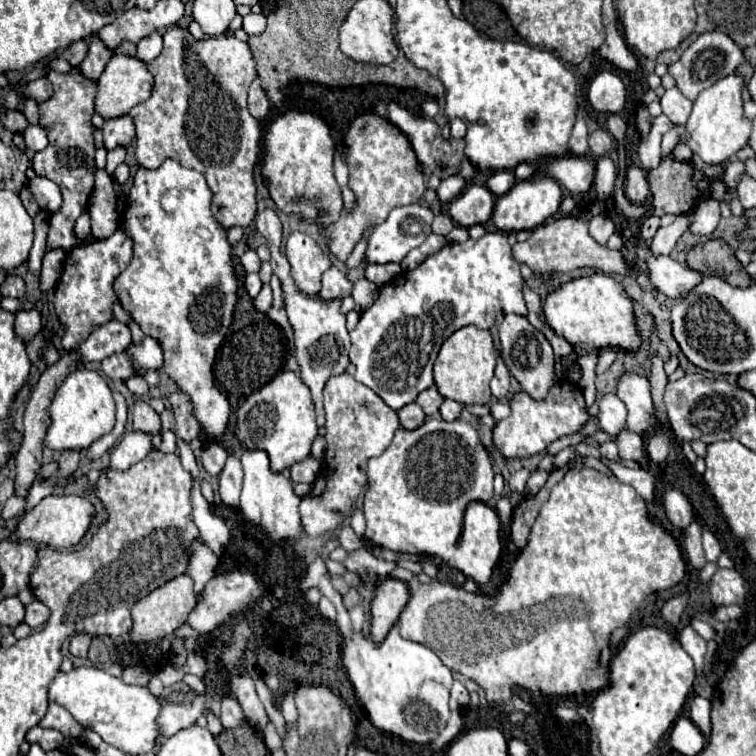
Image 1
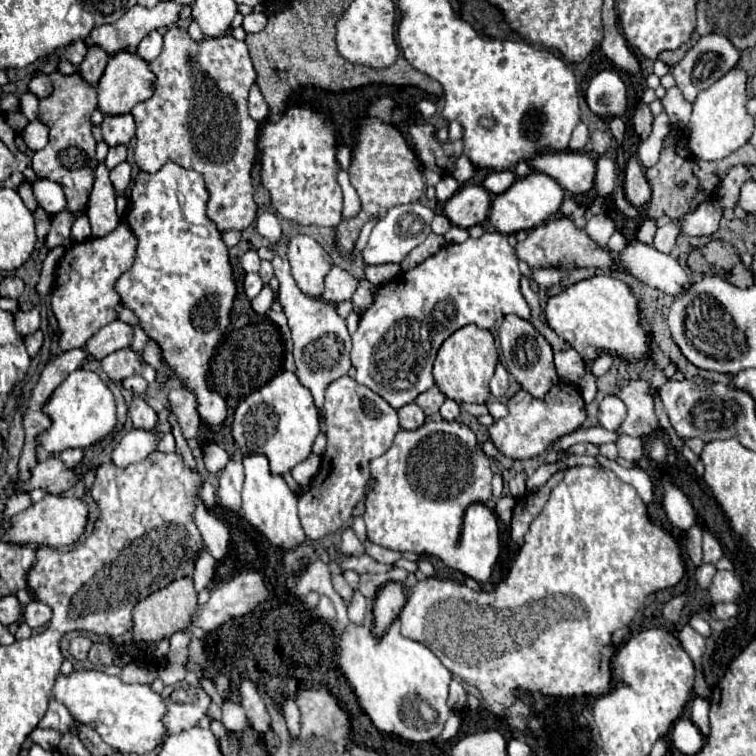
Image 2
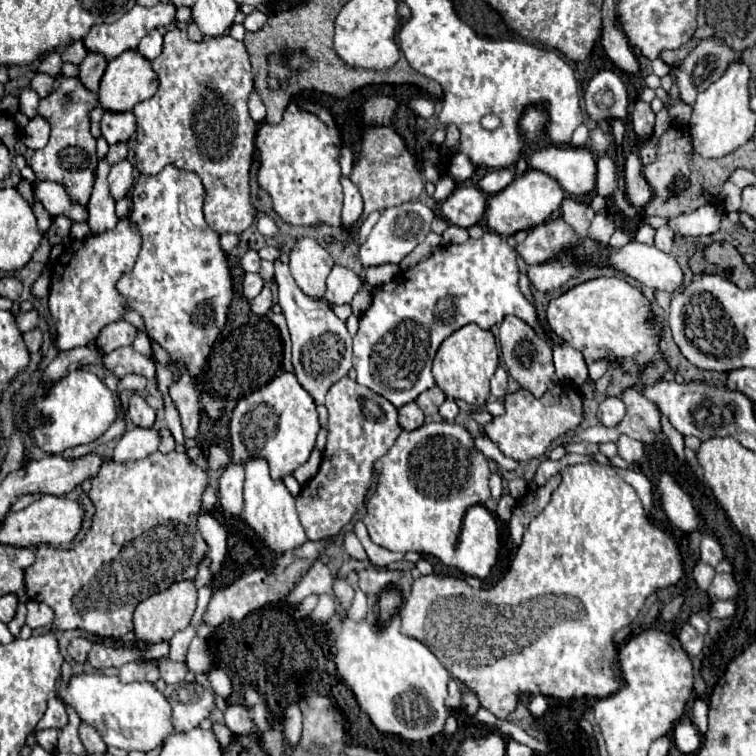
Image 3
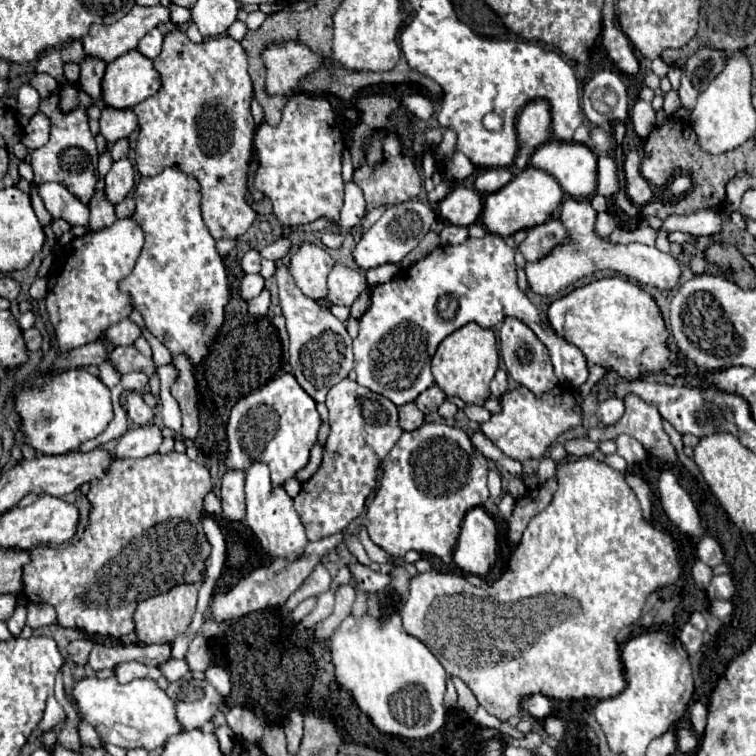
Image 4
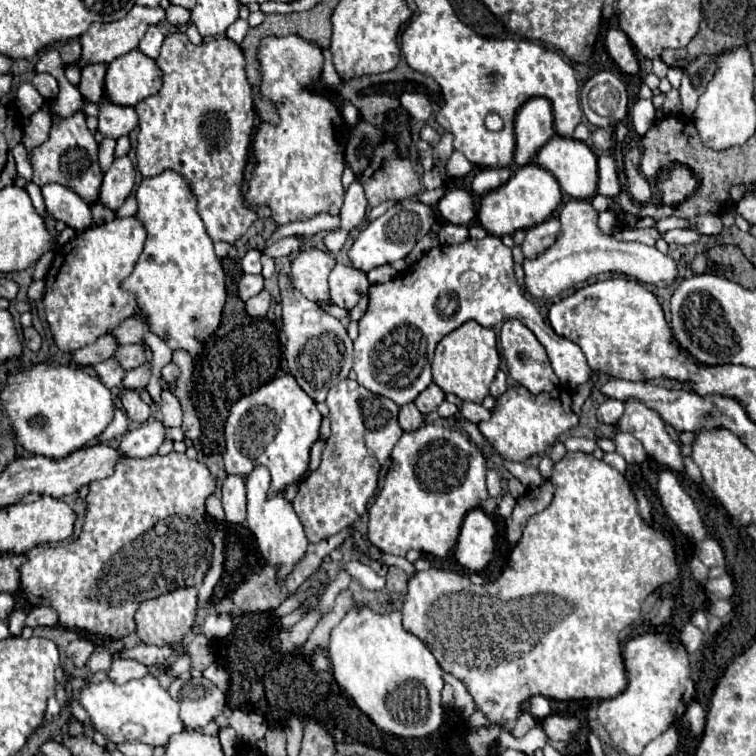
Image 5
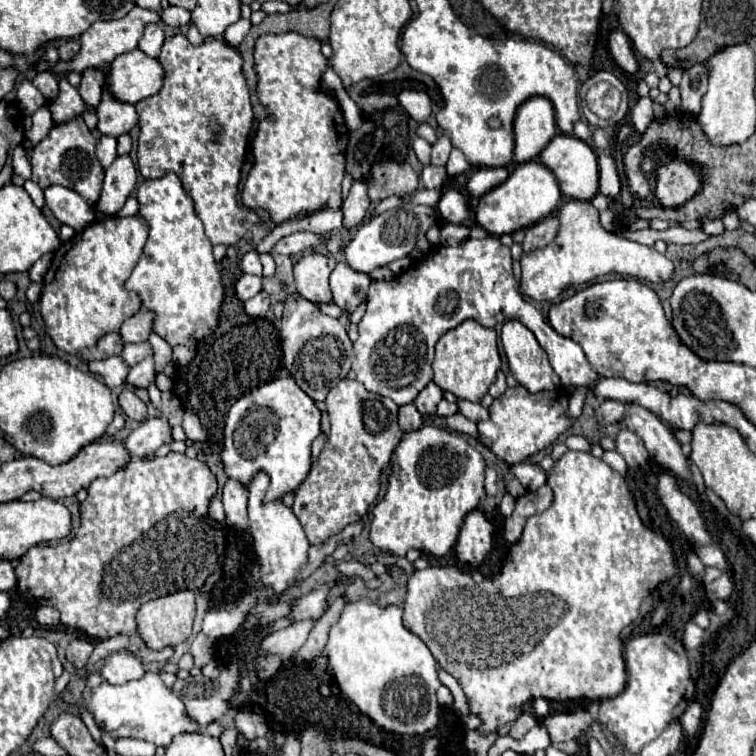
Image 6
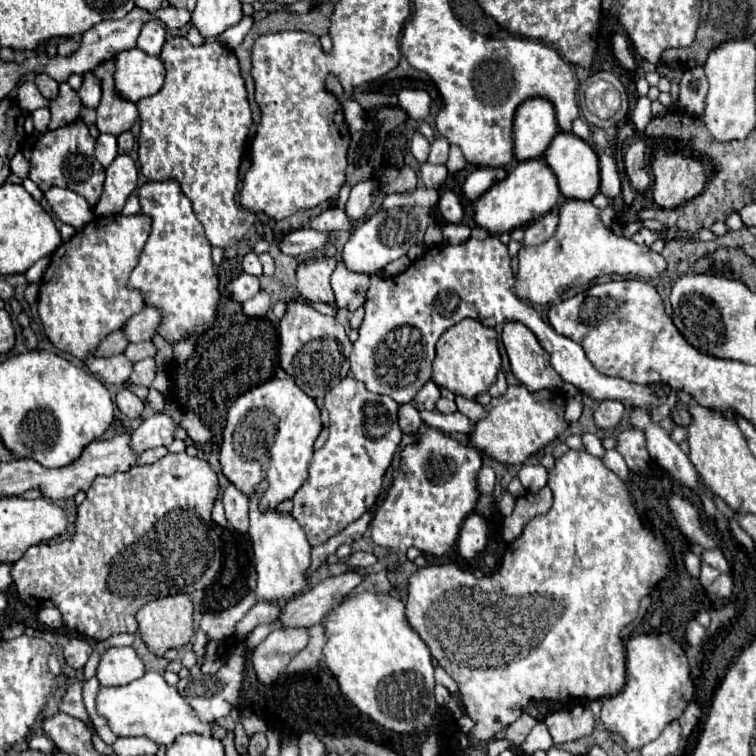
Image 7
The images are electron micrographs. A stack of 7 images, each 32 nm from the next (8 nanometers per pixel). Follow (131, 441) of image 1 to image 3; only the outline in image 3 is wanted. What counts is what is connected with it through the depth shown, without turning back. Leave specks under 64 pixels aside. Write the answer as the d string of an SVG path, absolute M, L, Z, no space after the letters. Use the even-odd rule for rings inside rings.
M132 428L116 444L112 460L128 462L140 460L156 452L160 444L160 432L156 428Z

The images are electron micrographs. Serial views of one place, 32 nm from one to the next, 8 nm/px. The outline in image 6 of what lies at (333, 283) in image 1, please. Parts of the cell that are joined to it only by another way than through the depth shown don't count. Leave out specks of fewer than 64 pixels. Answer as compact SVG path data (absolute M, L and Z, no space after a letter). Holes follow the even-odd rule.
M338 262L330 276L334 304L348 312L354 312L354 308L364 302L368 286L370 286L370 276L362 272L354 272L344 262Z

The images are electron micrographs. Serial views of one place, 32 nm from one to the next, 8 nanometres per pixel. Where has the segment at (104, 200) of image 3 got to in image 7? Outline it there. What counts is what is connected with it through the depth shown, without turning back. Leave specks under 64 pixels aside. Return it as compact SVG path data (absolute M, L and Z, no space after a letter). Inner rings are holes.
M100 134L96 140L96 158L106 168L118 156L116 152L116 136L114 134Z

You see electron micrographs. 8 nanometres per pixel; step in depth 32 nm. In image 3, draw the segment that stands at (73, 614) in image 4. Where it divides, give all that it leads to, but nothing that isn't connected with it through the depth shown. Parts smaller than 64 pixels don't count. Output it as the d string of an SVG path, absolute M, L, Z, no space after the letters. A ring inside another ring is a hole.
M154 452L140 462L106 462L88 492L96 506L90 532L72 548L38 546L34 550L36 560L24 572L28 598L54 608L54 626L58 630L80 628L104 638L120 638L132 632L132 614L138 602L168 590L176 582L196 580L200 562L208 554L208 544L196 522L206 488L208 474L180 452Z

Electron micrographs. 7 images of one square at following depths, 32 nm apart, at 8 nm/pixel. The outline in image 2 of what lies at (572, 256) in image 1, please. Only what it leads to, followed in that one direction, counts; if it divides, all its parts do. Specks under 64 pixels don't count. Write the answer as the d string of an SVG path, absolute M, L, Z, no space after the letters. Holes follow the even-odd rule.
M566 218L548 220L546 224L540 224L540 226L532 228L528 238L524 242L516 244L516 256L520 260L524 260L530 268L540 268L540 266L560 266L560 268L594 266L594 268L600 268L600 270L616 268L614 254L610 250L600 248L596 242L592 242L588 238L588 234L584 230L578 230Z

